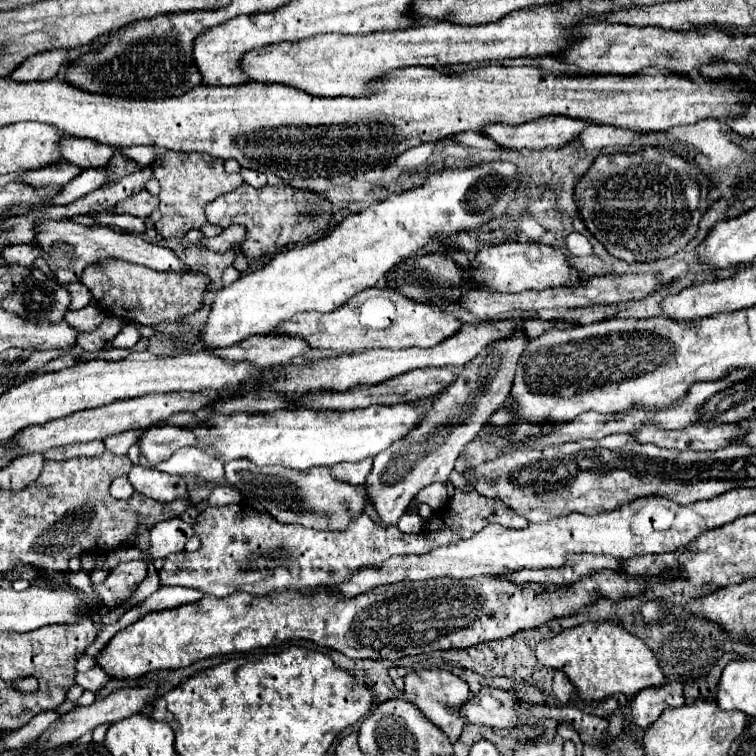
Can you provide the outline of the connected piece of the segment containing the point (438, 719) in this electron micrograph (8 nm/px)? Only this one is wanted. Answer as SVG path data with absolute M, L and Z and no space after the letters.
M422 670L422 672L414 672L414 674L408 674L404 678L404 698L412 704L416 704L416 708L420 708L420 712L432 720L432 724L436 724L446 736L450 736L450 742L454 744L460 734L462 734L462 728L466 724L466 720L454 712L454 710L460 710L472 696L468 684L454 676L452 672L446 672L446 670Z

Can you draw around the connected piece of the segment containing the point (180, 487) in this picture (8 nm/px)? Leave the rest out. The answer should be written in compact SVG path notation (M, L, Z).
M132 466L130 474L128 474L130 484L134 486L134 490L138 490L140 494L158 500L162 504L174 502L178 498L184 498L188 502L188 506L194 506L194 502L188 496L186 490L186 482L182 476L172 476L172 474L164 474L152 468L144 468L144 466Z

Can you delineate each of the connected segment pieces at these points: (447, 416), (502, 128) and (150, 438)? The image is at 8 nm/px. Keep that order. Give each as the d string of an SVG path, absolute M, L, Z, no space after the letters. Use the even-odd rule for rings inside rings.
M516 332L508 340L490 344L480 356L462 368L460 376L448 390L434 398L428 416L420 420L420 428L416 428L412 436L398 440L392 448L386 448L374 458L366 490L370 492L384 526L394 526L406 512L412 496L416 496L424 486L432 482L448 482L448 474L454 470L454 462L464 450L464 444L468 444L484 428L488 418L508 400L516 364L526 342L528 338L524 338L524 332Z
M544 116L544 120L532 120L520 126L490 124L482 130L500 148L506 150L544 150L562 148L572 142L582 128L590 126L586 120L572 120L566 116Z
M152 426L140 436L140 452L150 464L158 464L168 460L178 448L196 444L196 436L192 430L184 430L178 426Z

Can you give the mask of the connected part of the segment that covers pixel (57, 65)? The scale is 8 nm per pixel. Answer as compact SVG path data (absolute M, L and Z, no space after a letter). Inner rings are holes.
M44 52L44 54L36 54L36 56L30 56L28 60L24 60L24 64L20 64L20 68L16 68L10 74L10 78L18 80L18 82L50 80L68 62L70 62L70 54L68 52Z

